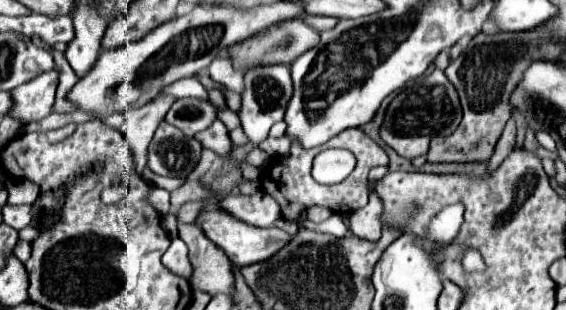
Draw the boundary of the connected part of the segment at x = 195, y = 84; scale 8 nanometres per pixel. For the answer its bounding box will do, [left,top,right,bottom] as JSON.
[160,75,206,99]

